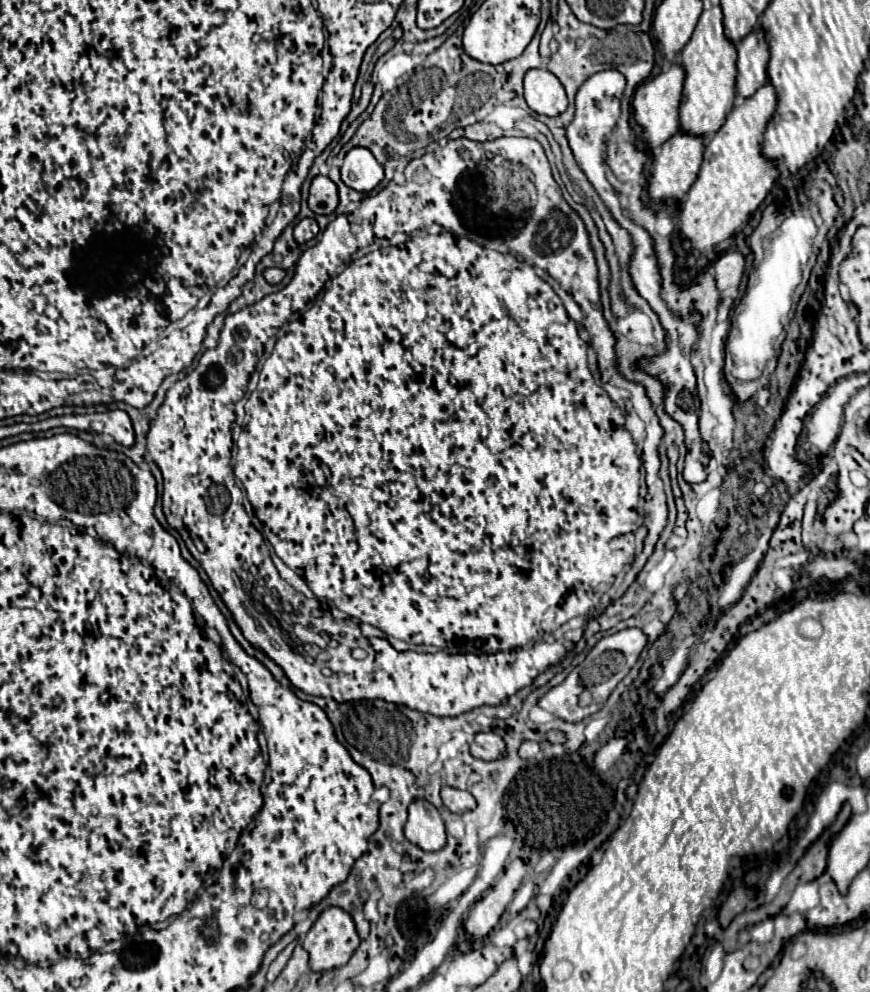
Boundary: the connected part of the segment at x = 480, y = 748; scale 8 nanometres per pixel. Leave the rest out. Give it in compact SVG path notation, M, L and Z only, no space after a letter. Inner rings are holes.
M477 733L471 743L471 755L483 761L495 761L507 755L505 741L495 733Z

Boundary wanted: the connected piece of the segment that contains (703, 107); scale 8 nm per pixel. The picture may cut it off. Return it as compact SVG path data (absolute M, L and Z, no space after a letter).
M707 5L699 17L699 23L689 39L689 43L681 51L681 65L685 67L685 85L681 99L681 127L693 135L711 137L725 115L731 111L737 99L735 77L737 77L737 51L735 45L723 33L723 13L719 5Z

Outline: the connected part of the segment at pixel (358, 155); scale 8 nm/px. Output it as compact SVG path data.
M355 147L345 155L341 165L341 179L347 187L359 193L369 193L383 179L383 167L369 149Z

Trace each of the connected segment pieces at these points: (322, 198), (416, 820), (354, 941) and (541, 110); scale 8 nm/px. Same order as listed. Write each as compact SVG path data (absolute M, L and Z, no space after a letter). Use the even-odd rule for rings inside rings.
M317 175L309 187L307 205L315 215L331 215L339 203L337 187L329 177Z
M425 801L409 805L409 819L405 823L405 837L423 851L439 851L445 847L445 827L441 813Z
M339 907L325 909L303 939L313 971L343 967L359 947L355 923Z
M531 69L525 75L525 101L539 115L555 117L567 109L561 81L547 69Z

